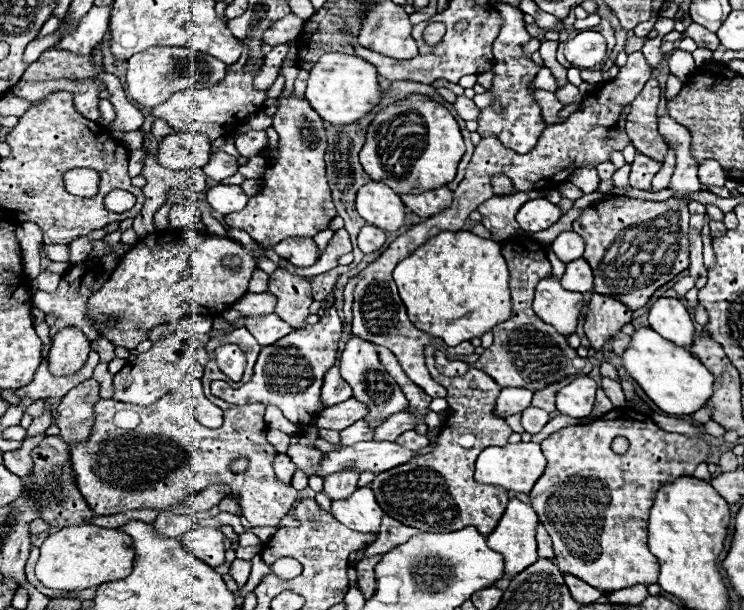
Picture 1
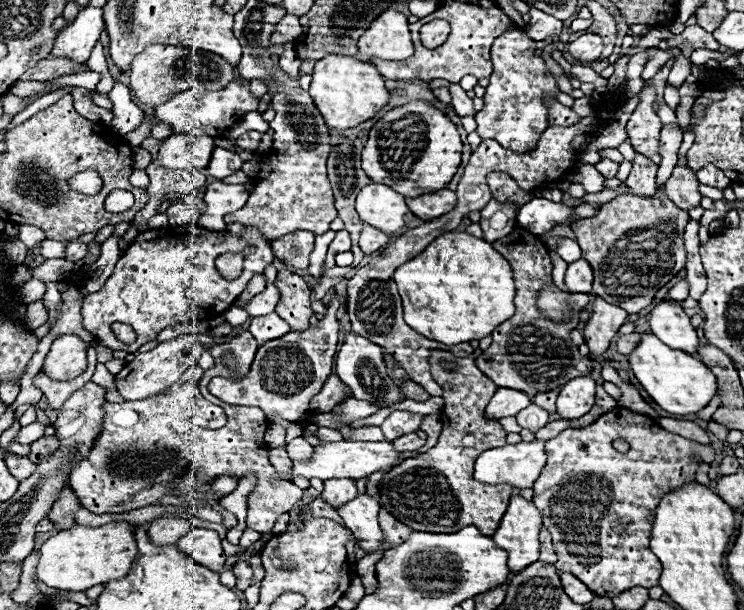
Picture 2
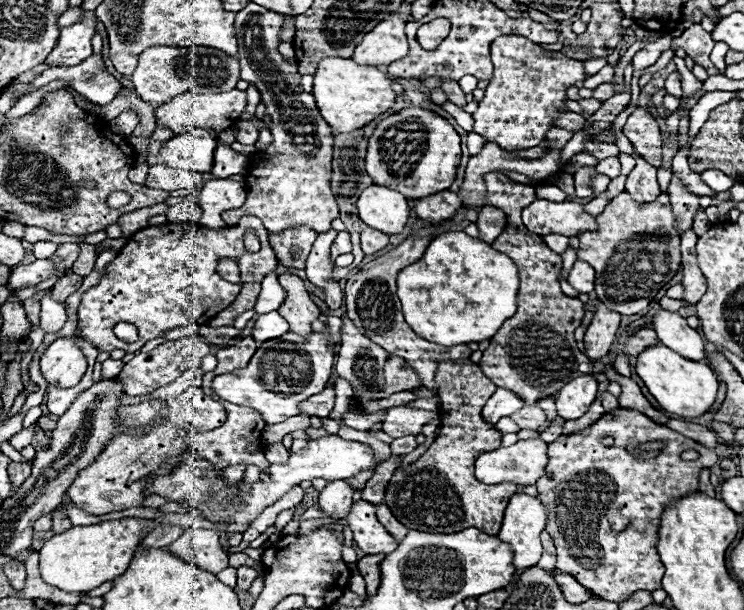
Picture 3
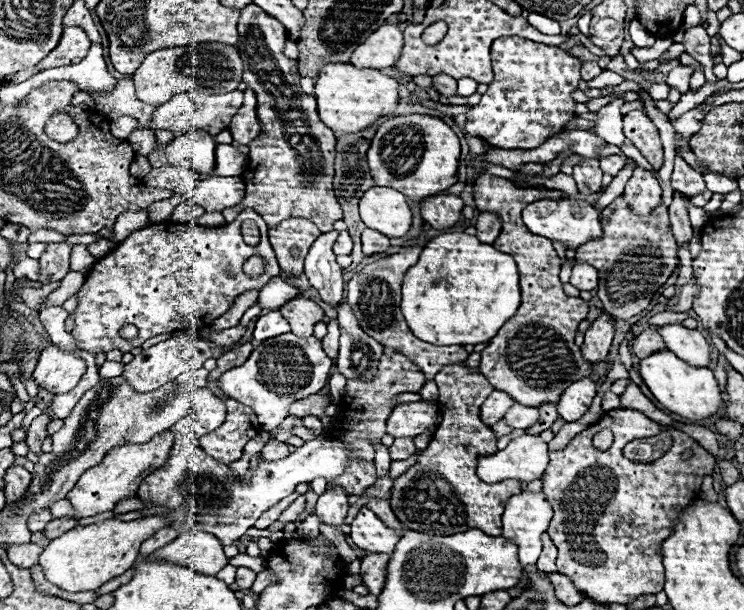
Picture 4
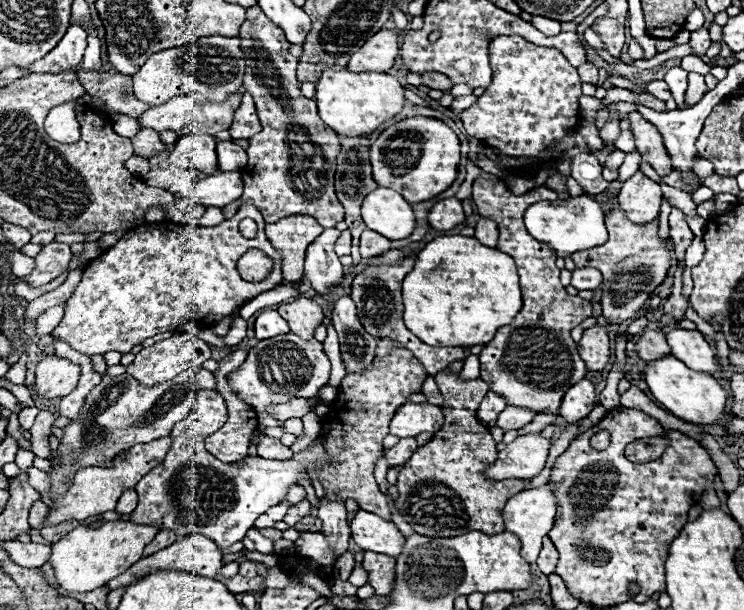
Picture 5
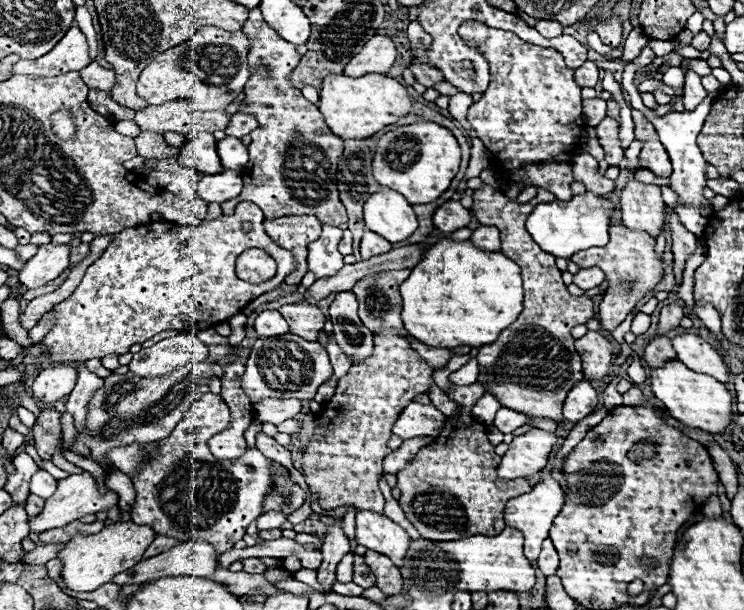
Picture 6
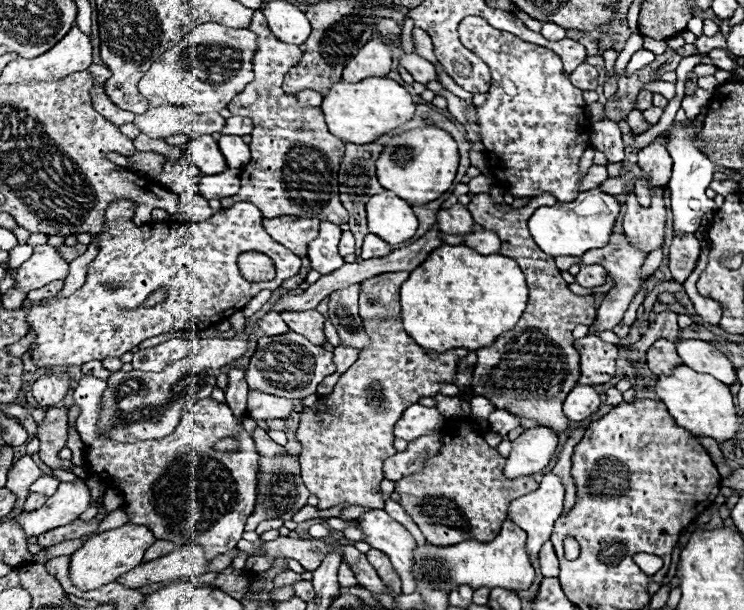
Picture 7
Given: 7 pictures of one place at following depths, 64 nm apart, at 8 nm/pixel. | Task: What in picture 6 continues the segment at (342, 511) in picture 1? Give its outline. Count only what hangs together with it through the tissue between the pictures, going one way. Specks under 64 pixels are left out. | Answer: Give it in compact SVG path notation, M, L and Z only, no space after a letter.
M370 510L356 512L356 542L388 556L396 566L402 566L410 540L412 538L390 518Z

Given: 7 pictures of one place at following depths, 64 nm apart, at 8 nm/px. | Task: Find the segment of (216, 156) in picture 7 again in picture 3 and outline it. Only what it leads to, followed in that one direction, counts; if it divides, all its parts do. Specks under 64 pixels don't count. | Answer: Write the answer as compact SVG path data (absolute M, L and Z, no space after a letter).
M194 128L191 132L174 136L162 144L160 158L168 168L182 168L194 172L210 172L216 140L204 129Z

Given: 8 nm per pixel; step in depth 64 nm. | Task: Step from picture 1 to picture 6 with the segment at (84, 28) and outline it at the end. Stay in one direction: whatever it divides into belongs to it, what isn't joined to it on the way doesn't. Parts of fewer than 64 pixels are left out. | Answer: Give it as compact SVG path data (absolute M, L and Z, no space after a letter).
M72 26L66 36L38 60L18 60L12 68L14 74L30 76L58 76L64 72L78 72L90 64L88 60L88 42L78 26Z

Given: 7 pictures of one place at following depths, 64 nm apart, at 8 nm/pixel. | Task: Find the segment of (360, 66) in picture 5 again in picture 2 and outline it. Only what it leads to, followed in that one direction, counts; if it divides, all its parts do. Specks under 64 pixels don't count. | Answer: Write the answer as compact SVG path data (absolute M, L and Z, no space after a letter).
M388 8L370 24L364 36L360 36L356 58L364 62L370 62L372 56L382 60L404 60L412 54L414 44L410 40L408 18L402 12Z

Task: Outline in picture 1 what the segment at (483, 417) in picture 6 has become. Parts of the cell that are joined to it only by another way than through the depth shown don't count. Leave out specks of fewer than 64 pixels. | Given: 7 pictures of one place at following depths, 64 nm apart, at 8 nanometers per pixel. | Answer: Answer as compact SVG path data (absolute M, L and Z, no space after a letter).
M502 388L500 398L496 402L496 414L506 418L506 416L522 412L524 408L530 406L532 394L534 392L528 388Z

